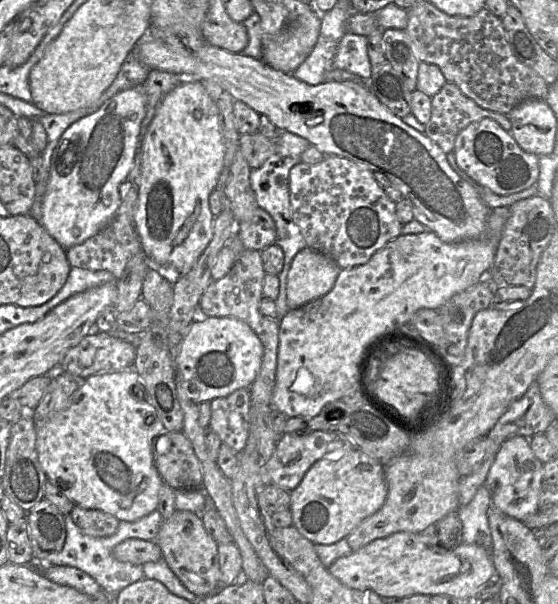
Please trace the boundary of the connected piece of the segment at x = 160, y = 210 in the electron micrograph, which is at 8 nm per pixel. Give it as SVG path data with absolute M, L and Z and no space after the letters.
M185 81L168 92L161 100L156 113L147 127L140 144L140 186L138 208L134 216L134 225L139 236L139 240L144 254L149 261L157 267L160 275L167 278L172 285L183 275L187 274L196 264L200 255L211 242L214 234L214 219L209 204L211 192L217 187L220 174L224 167L224 157L226 146L222 131L222 119L216 103L207 93L206 89L200 81Z

